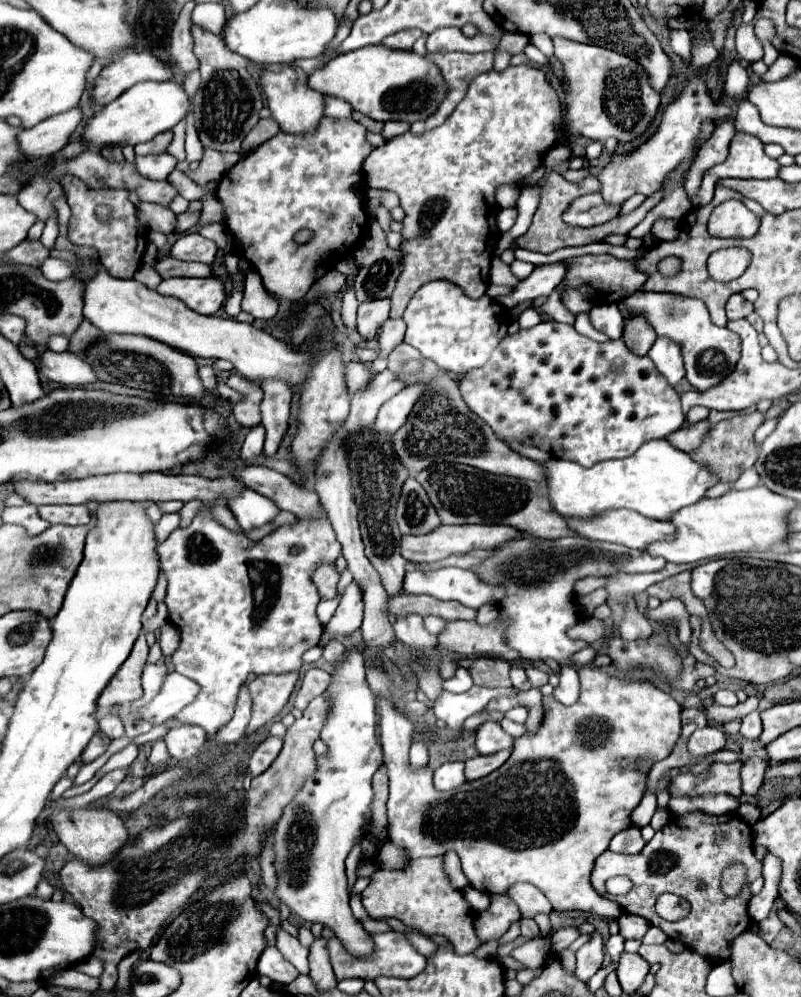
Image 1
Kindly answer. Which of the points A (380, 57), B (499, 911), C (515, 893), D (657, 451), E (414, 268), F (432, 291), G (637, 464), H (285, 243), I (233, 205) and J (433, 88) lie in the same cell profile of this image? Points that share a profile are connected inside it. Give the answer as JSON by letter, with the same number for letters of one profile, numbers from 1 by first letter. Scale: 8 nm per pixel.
{"A":1,"B":2,"C":3,"D":4,"E":5,"F":6,"G":4,"H":7,"I":7,"J":1}

